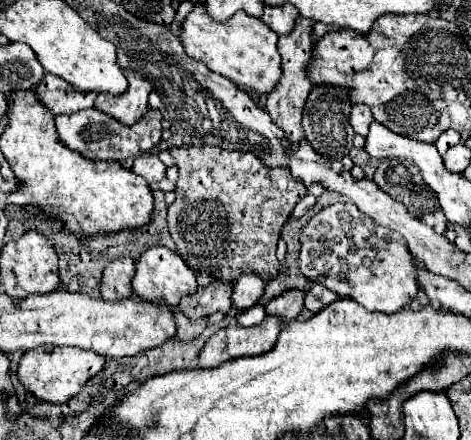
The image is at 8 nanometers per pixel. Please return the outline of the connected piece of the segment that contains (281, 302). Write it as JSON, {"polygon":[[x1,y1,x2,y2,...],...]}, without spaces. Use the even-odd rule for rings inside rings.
{"polygon":[[299,289,283,291,279,297,265,303,265,311,267,311,267,315,279,315,283,319,283,323,289,325,299,315,299,311,303,307,303,297,305,297,305,293]]}

